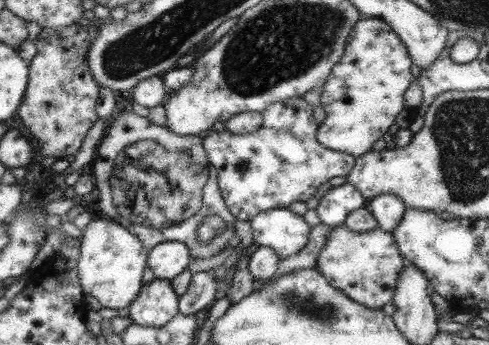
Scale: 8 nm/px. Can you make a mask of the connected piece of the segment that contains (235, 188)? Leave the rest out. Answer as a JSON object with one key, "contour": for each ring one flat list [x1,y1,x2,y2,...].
{"contour":[[303,98,278,101,261,113,263,123,253,133,235,135,210,130,202,139,207,161,217,174,221,197,237,221,249,221,261,211,305,201,321,183,331,177,345,177,354,166,352,155,331,151,317,143,318,125,314,122,312,107]]}

